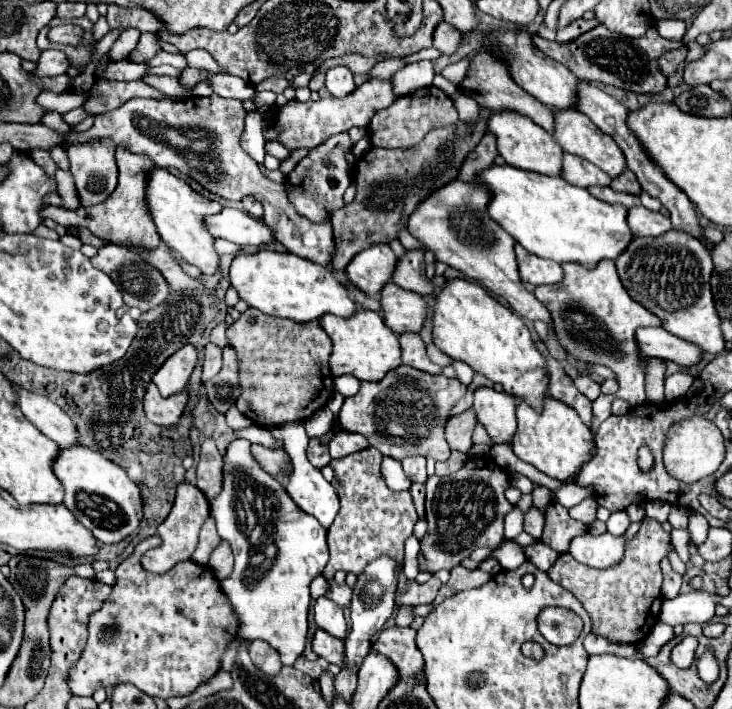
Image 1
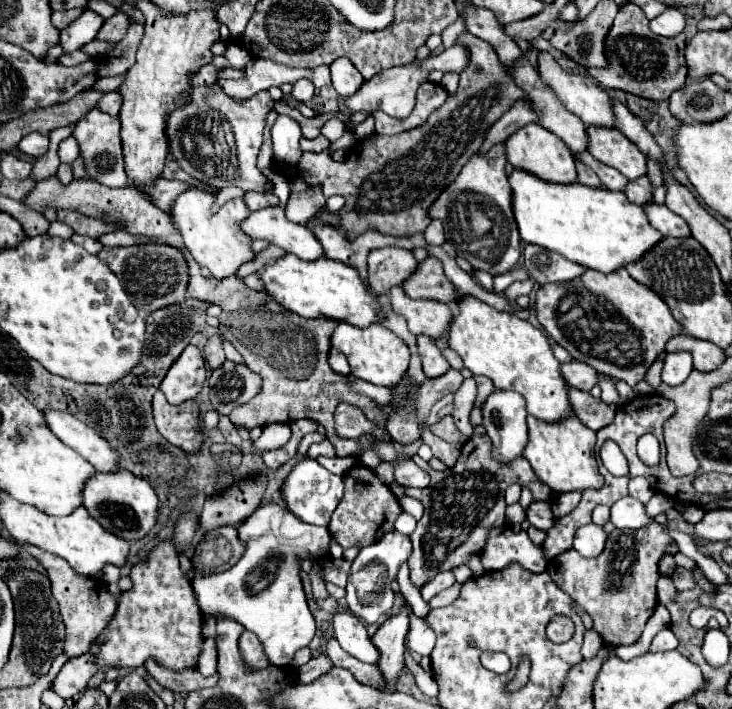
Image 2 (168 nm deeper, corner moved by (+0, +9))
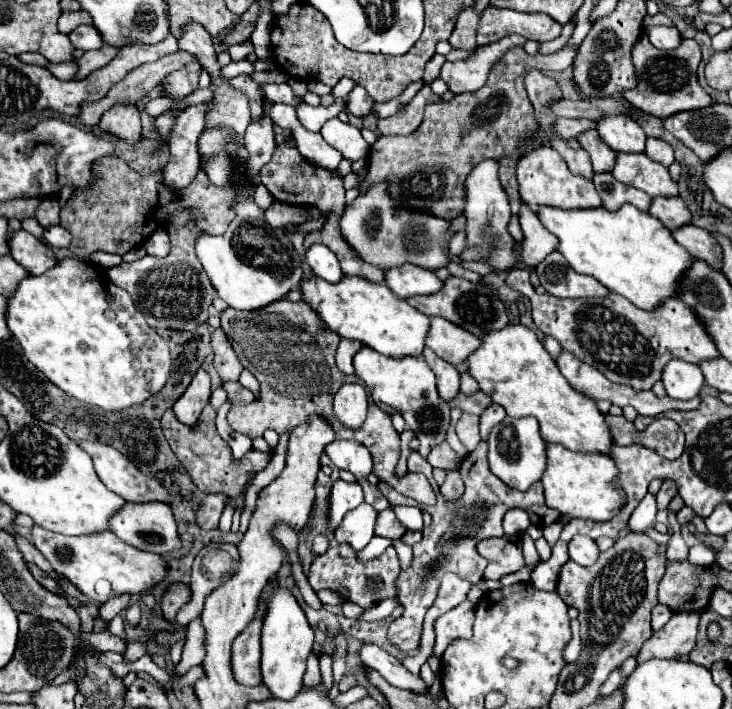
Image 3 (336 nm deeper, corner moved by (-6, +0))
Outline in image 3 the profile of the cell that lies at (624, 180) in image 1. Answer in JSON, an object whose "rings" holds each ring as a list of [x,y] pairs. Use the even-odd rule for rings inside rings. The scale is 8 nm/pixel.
{"rings":[[[654,198],[648,212],[656,216],[668,230],[690,224],[690,212],[682,198]]]}

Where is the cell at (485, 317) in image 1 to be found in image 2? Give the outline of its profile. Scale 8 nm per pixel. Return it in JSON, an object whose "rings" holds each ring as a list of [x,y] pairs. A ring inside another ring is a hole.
{"rings":[[[464,295],[456,307],[458,315],[448,331],[450,347],[474,375],[492,379],[494,389],[518,391],[528,403],[528,413],[544,423],[560,423],[574,415],[568,401],[568,383],[564,381],[560,363],[552,355],[550,343],[540,329],[510,313],[500,313],[470,295]]]}

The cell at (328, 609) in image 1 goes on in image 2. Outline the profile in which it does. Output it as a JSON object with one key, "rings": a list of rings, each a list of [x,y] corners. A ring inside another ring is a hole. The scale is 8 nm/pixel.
{"rings":[[[336,613],[332,619],[334,637],[342,645],[344,651],[348,651],[352,657],[376,665],[380,659],[380,651],[374,647],[364,623],[350,615],[350,613]]]}

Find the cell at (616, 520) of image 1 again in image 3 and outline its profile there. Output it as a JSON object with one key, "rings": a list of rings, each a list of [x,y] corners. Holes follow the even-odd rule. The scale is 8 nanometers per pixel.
{"rings":[[[646,494],[644,500],[636,506],[634,514],[628,520],[628,528],[632,532],[646,532],[654,528],[654,518],[656,518],[656,498],[652,494]]]}

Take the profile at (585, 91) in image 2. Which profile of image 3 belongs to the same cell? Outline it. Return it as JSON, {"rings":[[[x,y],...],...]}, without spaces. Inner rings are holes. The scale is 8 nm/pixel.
{"rings":[[[606,116],[596,120],[600,138],[616,152],[644,152],[646,134],[630,116]]]}

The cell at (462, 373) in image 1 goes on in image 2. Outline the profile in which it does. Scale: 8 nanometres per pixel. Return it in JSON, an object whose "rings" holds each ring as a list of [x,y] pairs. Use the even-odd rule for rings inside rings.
{"rings":[[[472,377],[464,379],[462,387],[456,391],[454,395],[454,411],[452,411],[452,417],[454,417],[454,423],[456,423],[456,429],[464,435],[462,439],[468,441],[472,437],[472,425],[470,425],[470,411],[474,407],[474,399],[476,399],[476,381]]]}

